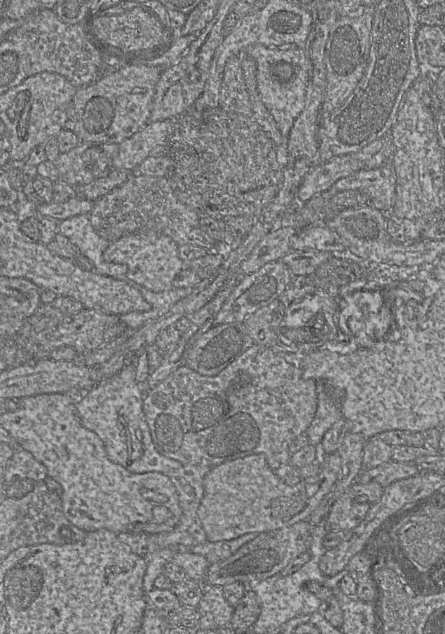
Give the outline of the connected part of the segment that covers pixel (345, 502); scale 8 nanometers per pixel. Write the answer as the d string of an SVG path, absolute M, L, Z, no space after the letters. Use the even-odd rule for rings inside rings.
M346 491L331 507L325 522L326 529L345 532L354 529L364 520L371 505L368 501L357 501L351 491Z

